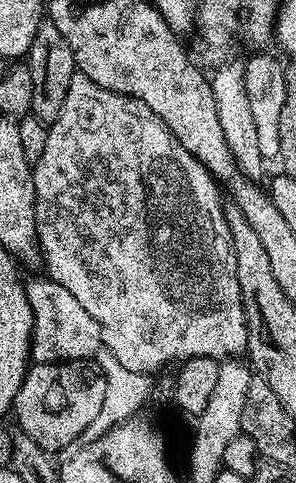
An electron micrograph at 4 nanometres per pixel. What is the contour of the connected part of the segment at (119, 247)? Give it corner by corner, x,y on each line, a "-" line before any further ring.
75,71
75,73
74,73
74,77
73,77
73,78
72,78
72,82
71,82
71,83
70,83
70,85
69,85
69,86
68,86
68,98
64,98
64,106
63,106
63,107
62,107
62,109
61,109
61,110
60,110
60,114
59,114
59,115
58,115
58,116
57,116
57,118
55,118
55,120
54,120
54,122
53,122
53,124
51,124
51,125
49,125
49,128
48,128
48,142
44,142
44,154
43,154
43,155
42,155
42,156
41,156
41,158
40,158
40,159
38,159
38,160
37,160
37,161
36,161
36,163
34,163
34,164
33,164
33,165
32,165
32,167
33,167
33,169
34,169
34,185
35,185
35,186
36,186
36,226
37,226
37,227
38,227
38,246
39,246
39,248
41,248
41,249
42,249
42,260
43,260
43,261
44,261
44,268
45,268
45,264
46,264
46,268
47,268
47,270
48,270
48,271
50,271
50,272
47,272
47,273
48,273
48,276
49,276
49,279
51,279
51,280
55,280
55,281
56,281
56,282
57,282
57,283
58,283
58,284
59,284
59,285
60,285
60,286
64,286
64,290
69,290
69,291
70,291
70,292
71,292
71,293
72,293
72,294
73,294
73,296
75,296
75,297
76,297
76,302
80,302
80,306
84,306
84,310
88,310
88,314
92,314
92,318
96,318
96,322
100,322
100,330
101,330
101,331
102,331
102,342
103,342
103,345
104,345
104,348
105,348
105,351
107,351
107,352
111,352
111,353
112,353
112,354
116,354
116,359
118,359
118,360
119,360
119,361
120,361
120,363
121,363
121,364
122,364
122,365
124,365
124,367
125,367
125,368
127,368
127,369
128,369
128,370
136,370
136,371
137,371
137,372
144,372
144,373
147,373
147,374
154,374
154,371
156,371
156,370
157,370
157,368
162,368
162,367
164,367
164,366
165,366
165,364
174,364
174,363
175,363
175,364
174,364
174,365
177,365
177,364
178,364
178,363
179,363
179,362
181,362
181,361
183,361
183,360
191,360
191,359
192,359
192,358
204,358
204,357
205,357
205,356
207,356
207,357
208,357
208,358
212,358
212,359
213,359
213,360
216,360
216,361
219,361
219,362
221,362
221,361
223,361
223,360
225,360
225,359
227,359
227,358
238,358
238,357
241,357
241,356
242,356
242,355
243,355
243,353
245,353
245,352
246,352
246,343
247,343
247,342
248,342
248,334
249,334
249,333
250,333
250,329
249,329
249,327
248,327
248,321
247,321
247,320
246,320
246,318
245,318
245,316
244,316
244,306
243,306
243,305
242,305
242,299
241,299
241,298
240,298
240,282
239,282
239,278
238,278
238,277
237,277
237,275
236,275
236,256
235,256
235,250
234,250
234,249
233,249
233,248
232,248
232,234
231,234
231,231
230,231
230,230
229,230
229,229
228,229
228,224
227,224
227,218
226,218
226,212
225,212
225,205
224,205
224,200
221,200
221,198
220,198
220,194
221,194
221,195
222,195
222,192
221,192
221,189
220,189
220,186
219,186
219,184
218,184
218,182
217,182
217,181
216,181
216,180
215,180
215,178
214,178
214,177
213,177
213,176
212,176
212,175
211,175
211,173
210,173
210,172
209,172
209,171
208,171
208,170
207,170
207,168
206,168
206,167
204,167
204,166
203,166
203,164
202,164
202,163
201,163
201,162
199,162
199,160
198,160
198,159
196,159
196,157
195,157
195,156
194,156
194,155
192,155
192,154
190,154
190,153
189,153
189,152
188,152
188,150
186,150
186,149
185,149
185,148
184,148
184,146
182,146
182,145
181,145
181,144
180,144
180,142
179,142
179,140
178,140
178,139
177,139
177,138
175,138
175,136
174,136
174,135
173,135
173,134
172,134
172,132
171,132
171,131
170,131
170,130
168,130
168,126
167,126
167,124
166,124
166,123
164,123
164,121
163,121
163,120
162,120
162,119
161,119
161,118
159,118
159,115
158,115
158,114
156,114
156,112
155,112
155,111
154,111
154,110
152,110
152,108
151,108
151,107
150,107
150,106
145,106
145,104
144,104
144,102
140,102
140,100
139,100
139,99
136,99
136,98
134,98
134,97
133,97
133,96
126,96
126,95
120,95
120,94
119,94
119,92
114,92
114,91
110,91
110,90
106,90
106,89
104,89
104,88
103,88
103,87
102,87
102,86
97,86
97,84
96,84
96,83
94,83
94,82
92,82
92,81
91,81
91,80
89,80
89,78
88,78
88,77
86,77
86,75
85,75
85,74
84,74
84,73
83,73
83,72
80,72
80,71

